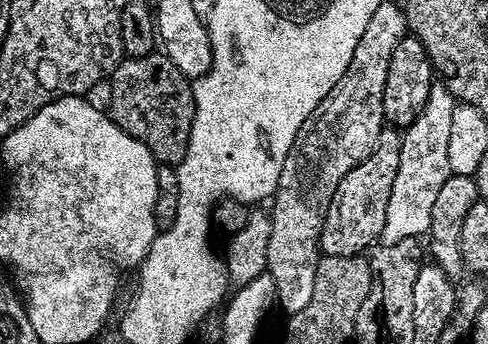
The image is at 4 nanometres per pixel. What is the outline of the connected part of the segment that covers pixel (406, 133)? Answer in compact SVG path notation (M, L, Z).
M440 81L433 82L425 108L410 126L403 128L401 151L394 183L385 209L385 223L379 238L384 243L403 239L420 239L427 236L430 229L430 212L434 209L442 185L446 185L450 169L450 124L454 117L456 98Z

